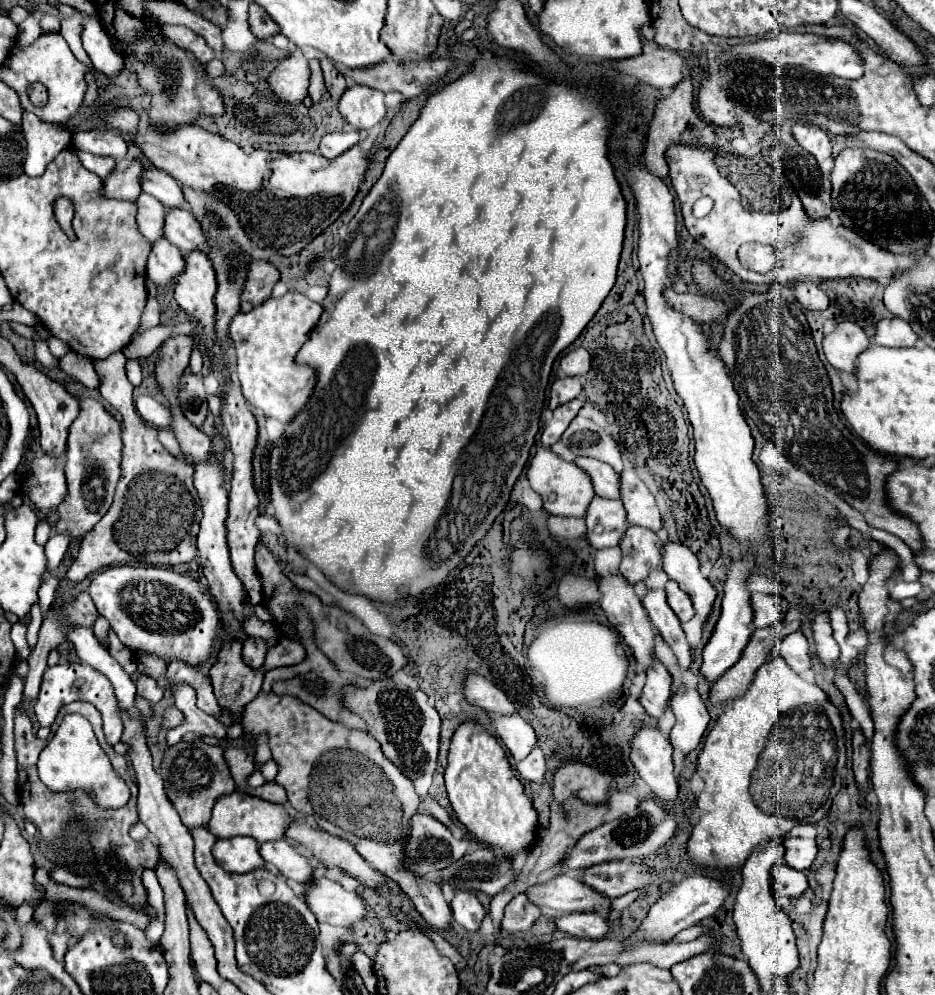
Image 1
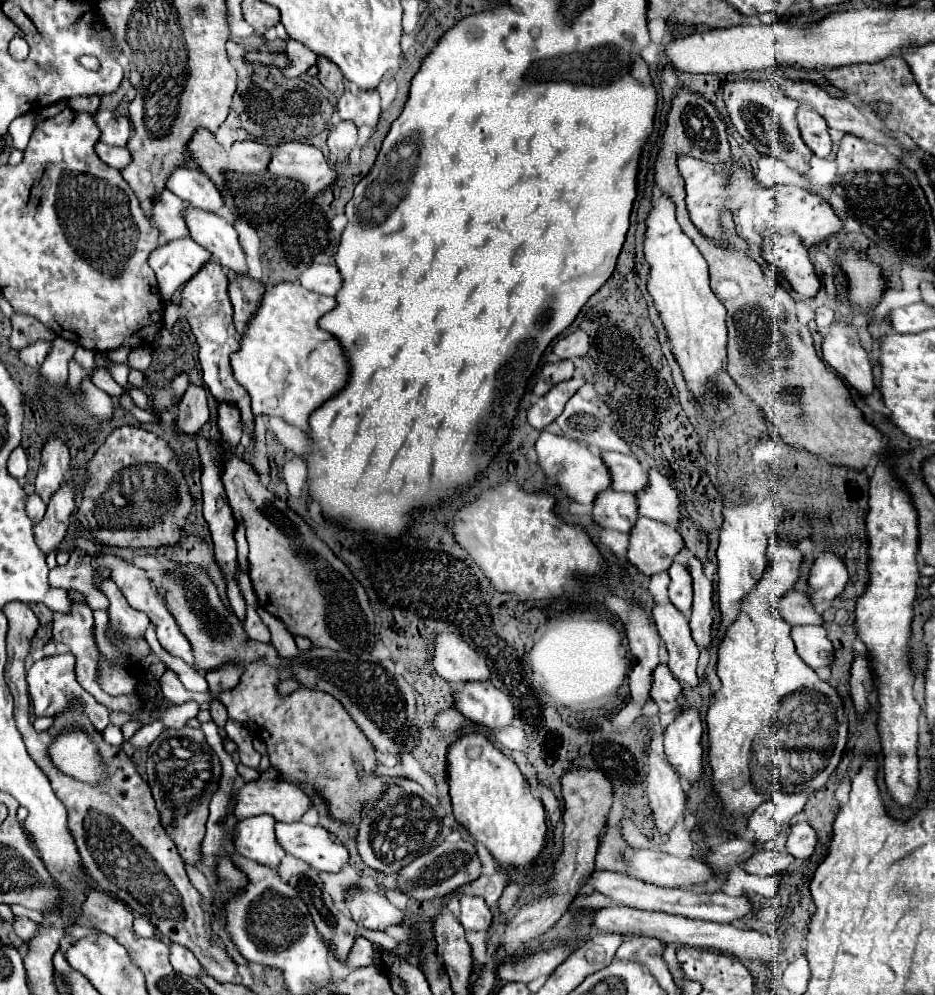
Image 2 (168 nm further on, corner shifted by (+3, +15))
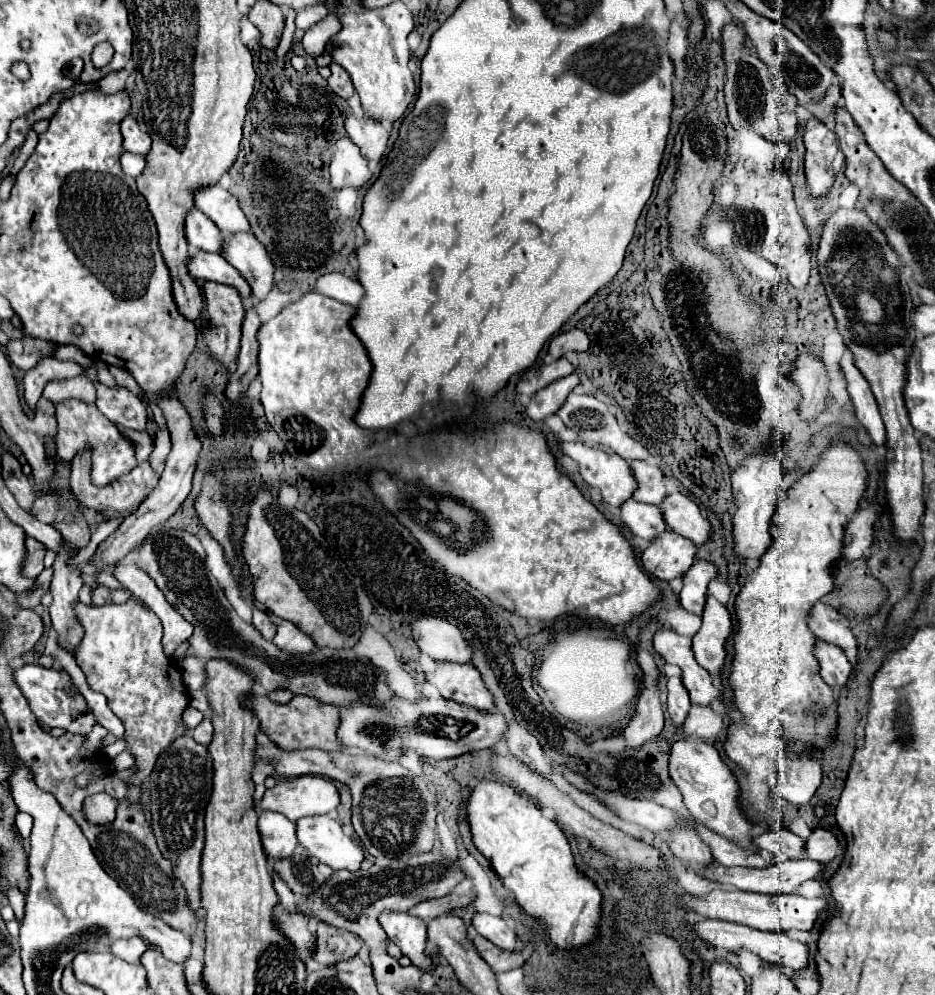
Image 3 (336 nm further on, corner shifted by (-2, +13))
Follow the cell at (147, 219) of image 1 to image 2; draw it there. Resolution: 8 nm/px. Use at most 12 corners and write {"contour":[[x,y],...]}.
{"contour":[[163,189],[151,213],[151,225],[167,239],[187,237],[183,203]]}

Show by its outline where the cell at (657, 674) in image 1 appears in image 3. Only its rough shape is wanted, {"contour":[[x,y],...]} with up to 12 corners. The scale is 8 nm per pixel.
{"contour":[[680,677],[668,679],[668,713],[682,725],[690,697]]}

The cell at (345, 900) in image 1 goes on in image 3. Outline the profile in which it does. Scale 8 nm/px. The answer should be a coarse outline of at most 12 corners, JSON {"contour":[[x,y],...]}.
{"contour":[[386,911],[380,923],[388,939],[414,967],[432,973],[426,925],[408,913]]}

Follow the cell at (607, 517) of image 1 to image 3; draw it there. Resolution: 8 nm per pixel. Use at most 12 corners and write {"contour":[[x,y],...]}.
{"contour":[[628,499],[622,521],[646,541],[666,531],[660,507]]}

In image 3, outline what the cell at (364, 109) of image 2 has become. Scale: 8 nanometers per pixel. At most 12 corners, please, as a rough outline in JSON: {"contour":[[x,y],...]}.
{"contour":[[346,119],[362,157],[380,161],[388,133],[370,119]]}

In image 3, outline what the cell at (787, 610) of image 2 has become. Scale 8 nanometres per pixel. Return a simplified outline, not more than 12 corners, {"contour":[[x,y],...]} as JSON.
{"contour":[[816,603],[810,629],[838,645],[852,667],[858,645],[850,623],[832,607]]}

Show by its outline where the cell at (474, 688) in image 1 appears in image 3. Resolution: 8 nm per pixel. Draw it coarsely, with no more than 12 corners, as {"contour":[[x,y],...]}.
{"contour":[[420,617],[412,635],[436,661],[472,663],[458,627]]}

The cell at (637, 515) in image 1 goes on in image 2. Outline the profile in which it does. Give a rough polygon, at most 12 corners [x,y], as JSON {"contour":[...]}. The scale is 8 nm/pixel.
{"contour":[[649,469],[637,495],[639,515],[679,523],[679,499],[671,483]]}

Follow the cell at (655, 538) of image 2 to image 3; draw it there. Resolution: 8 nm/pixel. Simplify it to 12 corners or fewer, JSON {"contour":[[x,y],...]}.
{"contour":[[668,529],[642,553],[642,565],[662,581],[692,567],[694,543]]}

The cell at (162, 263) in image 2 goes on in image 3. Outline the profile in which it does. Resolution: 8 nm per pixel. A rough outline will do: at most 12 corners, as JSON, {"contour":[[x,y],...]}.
{"contour":[[198,251],[188,269],[194,279],[232,285],[252,299],[246,279],[222,255]]}

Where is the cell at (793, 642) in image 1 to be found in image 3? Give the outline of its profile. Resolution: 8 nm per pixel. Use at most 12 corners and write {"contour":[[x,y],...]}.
{"contour":[[826,641],[816,643],[820,675],[842,689],[852,673],[844,651]]}

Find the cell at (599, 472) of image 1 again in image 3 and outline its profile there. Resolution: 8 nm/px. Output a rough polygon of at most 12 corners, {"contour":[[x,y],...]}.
{"contour":[[632,461],[634,499],[660,505],[668,495],[662,469]]}

